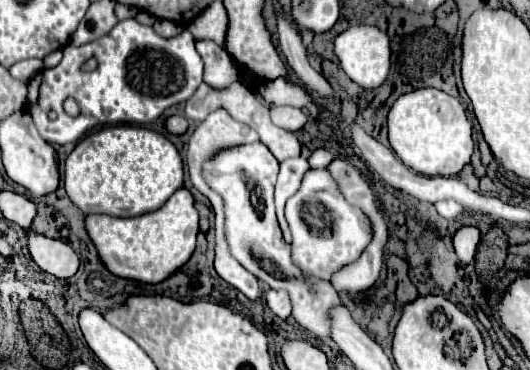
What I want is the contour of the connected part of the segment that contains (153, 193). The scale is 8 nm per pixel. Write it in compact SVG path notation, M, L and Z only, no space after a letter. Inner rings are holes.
M122 124L121 126L105 126L89 136L85 136L75 150L67 156L65 162L64 187L71 202L85 214L109 214L109 216L141 216L145 212L153 212L161 208L169 196L183 188L183 160L177 148L163 136L149 128Z

